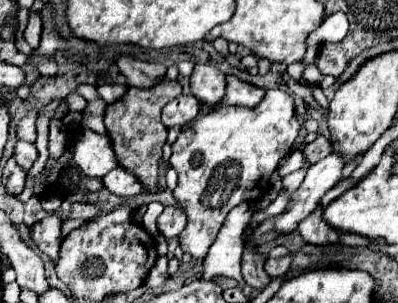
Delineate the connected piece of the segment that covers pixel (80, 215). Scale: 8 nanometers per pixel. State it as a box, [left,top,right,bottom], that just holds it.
[70,201,101,219]

